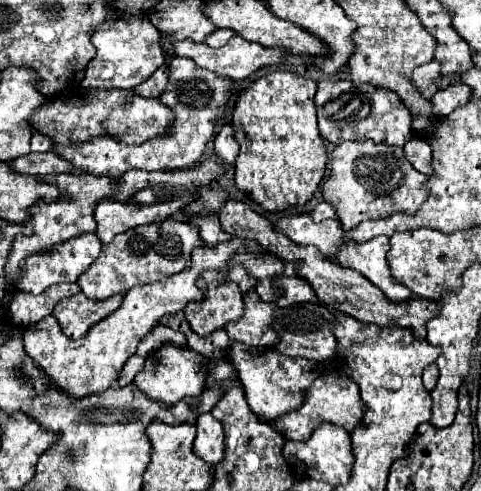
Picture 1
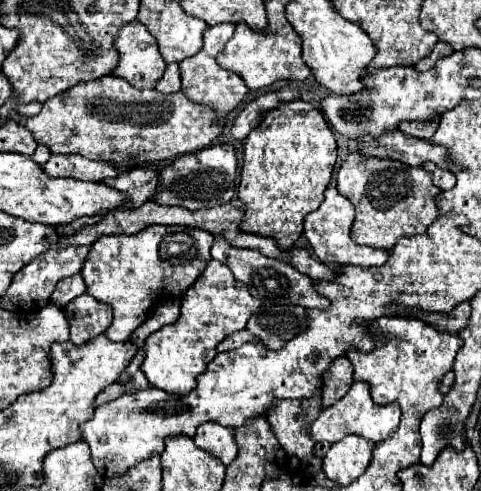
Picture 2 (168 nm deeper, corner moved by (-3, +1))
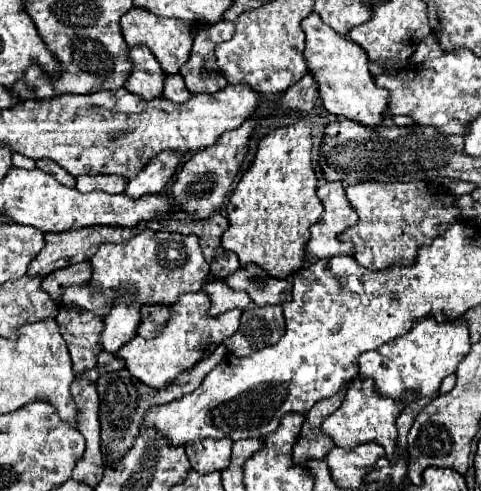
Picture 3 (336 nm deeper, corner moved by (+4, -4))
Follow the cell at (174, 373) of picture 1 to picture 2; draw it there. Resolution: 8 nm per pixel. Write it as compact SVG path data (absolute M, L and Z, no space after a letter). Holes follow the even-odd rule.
M211 260L205 272L181 298L181 316L177 322L159 328L145 340L141 372L147 376L151 386L169 394L187 394L195 388L197 376L207 368L211 358L215 358L217 344L229 334L243 330L249 316L259 306L259 298L253 298L247 286L237 282L225 264Z

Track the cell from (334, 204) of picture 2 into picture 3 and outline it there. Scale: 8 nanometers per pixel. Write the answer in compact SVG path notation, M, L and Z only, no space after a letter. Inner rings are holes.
M324 183L316 191L318 199L324 205L324 213L316 225L310 227L310 241L306 243L306 253L314 259L330 259L336 255L354 255L352 243L344 243L338 239L342 231L352 227L358 221L356 211L350 207L344 185Z

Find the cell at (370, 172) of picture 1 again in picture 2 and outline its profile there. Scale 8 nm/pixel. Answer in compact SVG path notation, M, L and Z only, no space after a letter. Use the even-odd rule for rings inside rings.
M349 152L337 174L337 190L343 192L343 196L349 198L357 210L351 238L357 244L371 248L389 252L399 238L423 234L439 216L435 196L441 190L431 182L431 174L423 168L411 168L397 160L365 158L359 152Z

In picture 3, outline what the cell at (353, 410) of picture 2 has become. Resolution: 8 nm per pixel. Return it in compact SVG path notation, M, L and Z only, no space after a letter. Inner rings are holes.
M360 377L354 379L352 387L346 393L346 399L342 401L340 409L336 409L332 415L324 419L320 425L320 431L328 437L332 437L334 445L340 445L344 449L352 449L360 443L374 441L386 449L386 455L390 461L394 461L396 451L396 417L404 409L404 401L394 401L390 397L382 397L374 391L374 383L370 379L362 381Z

